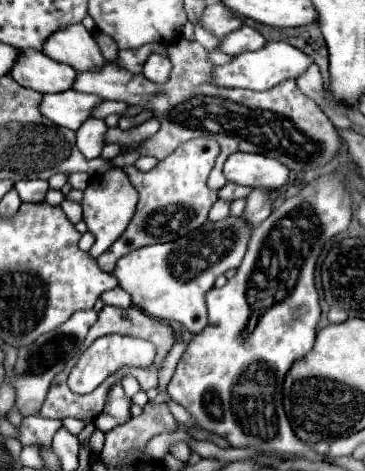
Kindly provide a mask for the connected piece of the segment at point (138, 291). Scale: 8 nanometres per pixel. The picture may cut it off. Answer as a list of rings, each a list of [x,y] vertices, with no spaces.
[[[230,216],[230,218],[224,218],[220,222],[206,222],[204,226],[200,226],[198,230],[190,232],[184,238],[178,238],[174,242],[168,242],[168,244],[144,246],[136,252],[130,252],[128,256],[122,256],[116,262],[116,268],[114,268],[112,276],[116,276],[118,286],[124,288],[132,296],[132,304],[142,308],[148,316],[158,318],[158,320],[168,320],[168,322],[180,322],[182,326],[186,326],[188,332],[196,334],[208,322],[206,302],[204,302],[206,292],[214,286],[214,280],[220,274],[224,274],[230,268],[240,266],[240,262],[244,258],[244,252],[248,248],[250,232],[252,232],[252,226],[248,226],[242,218],[232,218]]]

